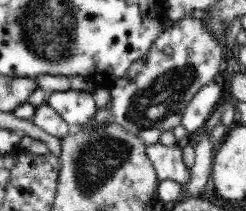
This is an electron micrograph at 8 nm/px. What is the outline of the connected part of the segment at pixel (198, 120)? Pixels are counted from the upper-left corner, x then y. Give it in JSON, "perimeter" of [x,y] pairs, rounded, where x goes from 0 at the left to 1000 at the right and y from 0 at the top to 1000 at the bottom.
{"perimeter":[[[850,417],[801,436],[785,469],[760,493],[752,536],[732,592],[789,649],[805,635],[854,550],[874,536],[902,469],[902,431],[878,417]]]}

